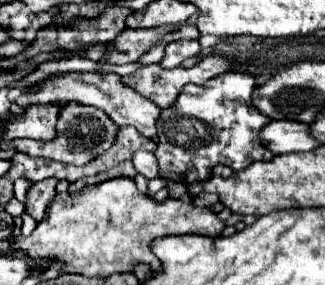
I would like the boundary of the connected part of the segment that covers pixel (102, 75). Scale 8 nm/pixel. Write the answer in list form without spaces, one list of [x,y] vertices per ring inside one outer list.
[[[96,71],[96,73],[62,73],[62,75],[50,75],[44,79],[44,84],[36,88],[36,93],[30,95],[28,91],[24,91],[22,95],[16,99],[19,106],[28,106],[30,104],[46,104],[55,101],[60,103],[82,103],[82,105],[94,105],[102,111],[106,111],[110,115],[110,119],[124,127],[124,125],[132,125],[136,127],[142,135],[146,137],[154,137],[156,135],[156,119],[160,115],[160,107],[156,107],[152,101],[144,99],[142,95],[138,95],[134,89],[126,87],[120,81],[120,75],[116,73],[106,73],[106,71]]]

